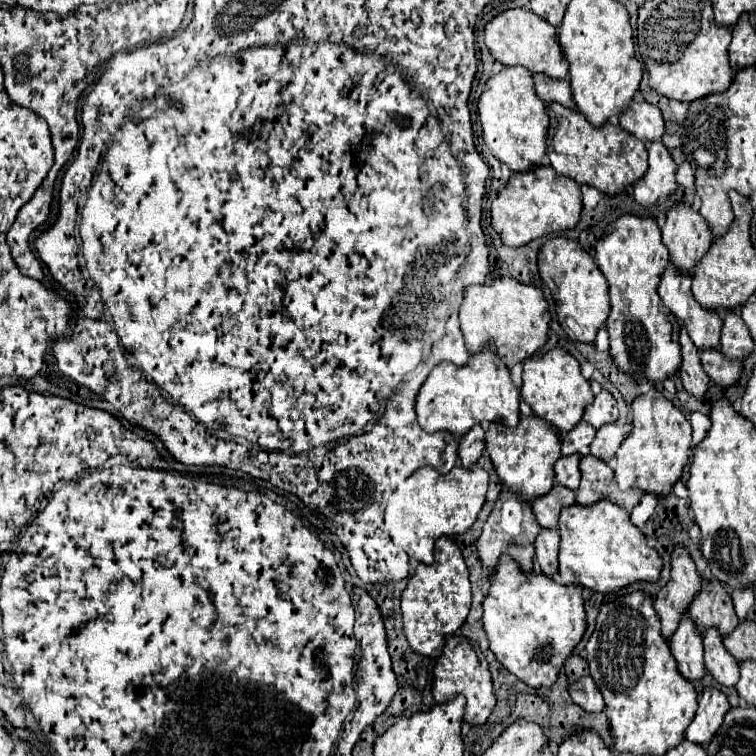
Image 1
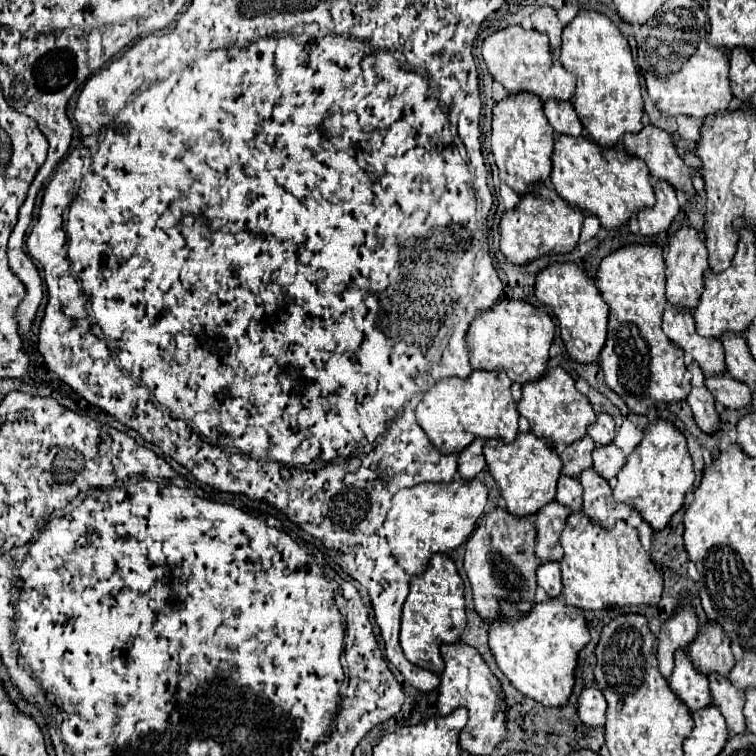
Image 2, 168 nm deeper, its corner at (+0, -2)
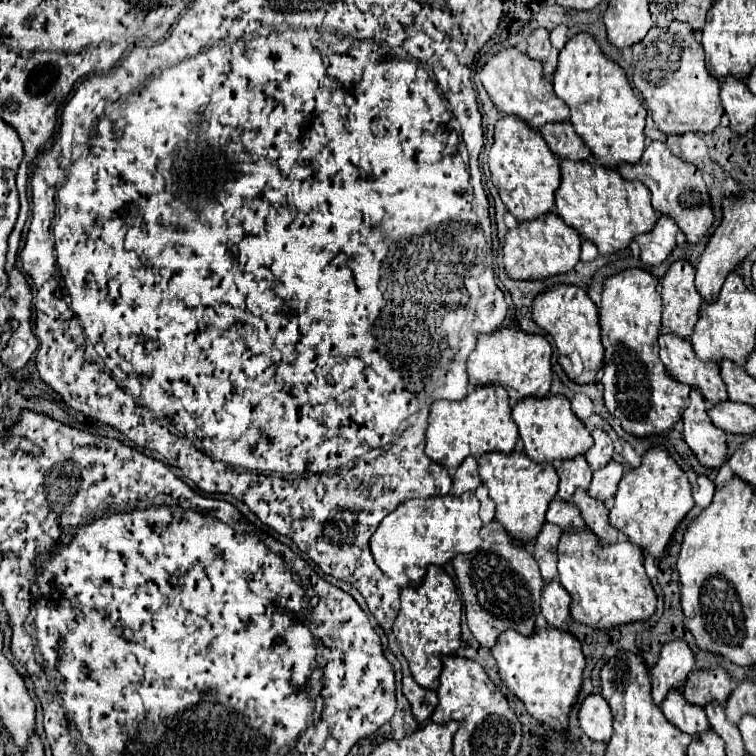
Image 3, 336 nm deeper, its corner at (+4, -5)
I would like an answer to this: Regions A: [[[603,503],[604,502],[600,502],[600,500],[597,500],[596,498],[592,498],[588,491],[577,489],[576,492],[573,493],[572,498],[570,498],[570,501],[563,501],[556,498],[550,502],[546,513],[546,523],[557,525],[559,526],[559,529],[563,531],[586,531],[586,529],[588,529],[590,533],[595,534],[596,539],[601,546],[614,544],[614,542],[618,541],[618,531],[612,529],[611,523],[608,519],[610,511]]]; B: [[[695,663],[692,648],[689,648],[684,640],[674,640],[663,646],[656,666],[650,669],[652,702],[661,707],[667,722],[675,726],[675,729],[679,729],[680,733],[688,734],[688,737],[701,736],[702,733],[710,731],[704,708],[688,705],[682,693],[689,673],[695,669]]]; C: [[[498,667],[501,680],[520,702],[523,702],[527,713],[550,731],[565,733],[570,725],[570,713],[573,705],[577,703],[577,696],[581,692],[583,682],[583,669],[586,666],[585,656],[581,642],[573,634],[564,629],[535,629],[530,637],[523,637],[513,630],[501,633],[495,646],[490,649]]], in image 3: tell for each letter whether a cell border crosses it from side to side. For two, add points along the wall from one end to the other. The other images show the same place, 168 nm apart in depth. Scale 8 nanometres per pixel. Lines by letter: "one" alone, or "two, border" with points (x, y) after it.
A: two, border (569, 501), (577, 508), (586, 528)
B: two, border (681, 689), (671, 690), (660, 706)
C: one

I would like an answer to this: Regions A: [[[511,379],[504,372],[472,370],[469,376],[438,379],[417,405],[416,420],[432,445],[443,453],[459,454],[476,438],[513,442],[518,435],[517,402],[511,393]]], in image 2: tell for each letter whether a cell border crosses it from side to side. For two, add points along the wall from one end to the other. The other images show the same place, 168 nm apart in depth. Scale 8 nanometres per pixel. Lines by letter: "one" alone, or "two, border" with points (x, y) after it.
A: one

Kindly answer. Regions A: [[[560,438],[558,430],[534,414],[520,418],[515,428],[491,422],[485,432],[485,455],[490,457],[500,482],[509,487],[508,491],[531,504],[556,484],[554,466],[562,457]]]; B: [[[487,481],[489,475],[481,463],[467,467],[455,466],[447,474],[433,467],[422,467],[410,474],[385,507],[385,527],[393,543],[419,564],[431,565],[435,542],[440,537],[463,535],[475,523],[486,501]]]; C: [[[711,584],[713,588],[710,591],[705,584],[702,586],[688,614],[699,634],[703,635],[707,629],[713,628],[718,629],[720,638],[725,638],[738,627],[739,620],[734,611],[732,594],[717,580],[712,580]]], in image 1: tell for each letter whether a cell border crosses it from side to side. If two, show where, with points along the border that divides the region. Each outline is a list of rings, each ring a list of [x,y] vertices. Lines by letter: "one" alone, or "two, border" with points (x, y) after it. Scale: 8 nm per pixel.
A: one
B: one
C: one

